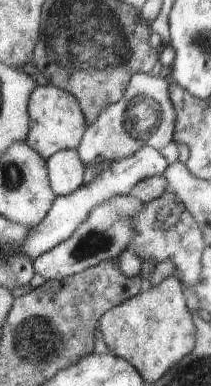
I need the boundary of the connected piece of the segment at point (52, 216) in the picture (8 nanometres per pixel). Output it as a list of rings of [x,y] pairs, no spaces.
[[[142,146],[132,155],[116,160],[108,167],[100,169],[90,183],[82,184],[76,192],[65,196],[55,196],[46,217],[38,225],[32,227],[29,237],[21,248],[21,252],[34,259],[41,253],[50,251],[53,247],[56,247],[56,244],[68,239],[95,207],[107,203],[118,193],[128,195],[131,189],[143,179],[162,176],[168,166],[169,163],[157,149],[152,146]]]

